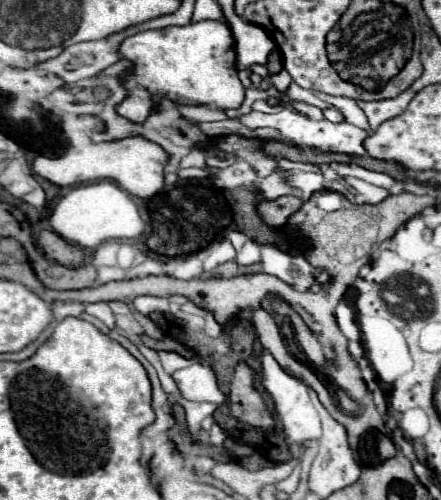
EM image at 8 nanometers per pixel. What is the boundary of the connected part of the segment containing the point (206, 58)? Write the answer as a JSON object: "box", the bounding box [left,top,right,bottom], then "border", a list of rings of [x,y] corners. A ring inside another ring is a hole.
{"box":[118,20,244,122],"border":[[[202,20],[186,26],[170,26],[130,36],[120,46],[122,58],[136,64],[126,78],[130,96],[118,106],[118,114],[132,122],[144,122],[152,110],[152,94],[166,96],[180,104],[216,104],[220,110],[238,108],[244,100],[244,86],[236,70],[234,38],[226,22]]]}

